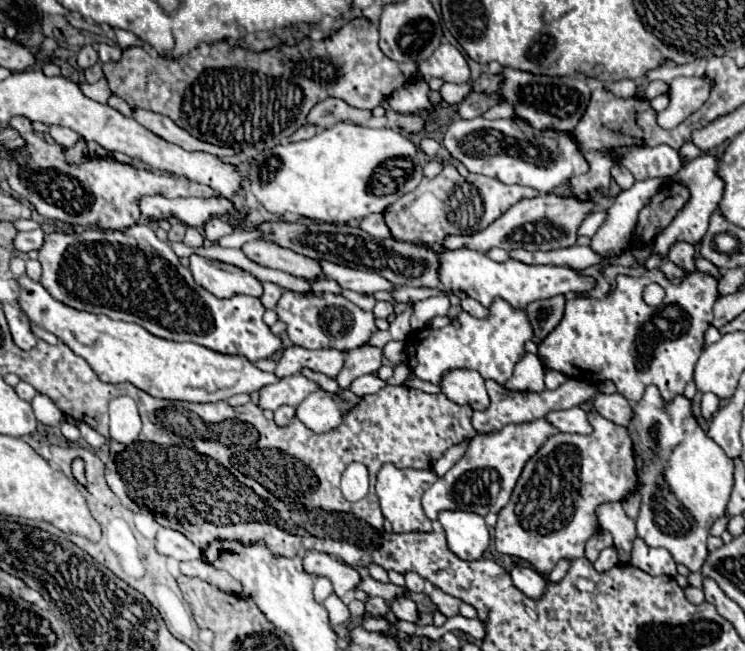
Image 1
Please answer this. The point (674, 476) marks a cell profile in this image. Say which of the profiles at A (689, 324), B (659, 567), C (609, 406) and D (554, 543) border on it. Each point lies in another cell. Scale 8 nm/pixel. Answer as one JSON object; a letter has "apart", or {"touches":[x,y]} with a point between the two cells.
{"A":{"touches":[659,394]},"B":{"touches":[658,546]},"C":{"touches":[629,420]},"D":{"touches":[634,456]}}

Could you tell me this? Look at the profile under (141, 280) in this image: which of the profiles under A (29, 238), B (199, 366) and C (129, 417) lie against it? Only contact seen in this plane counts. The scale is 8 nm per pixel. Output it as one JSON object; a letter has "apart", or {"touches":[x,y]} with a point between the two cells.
{"A":{"touches":[44,243]},"B":{"touches":[142,326]},"C":"apart"}

